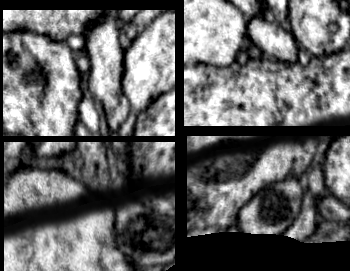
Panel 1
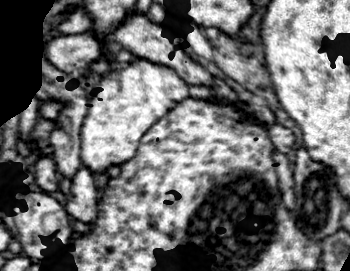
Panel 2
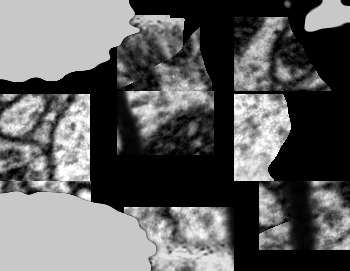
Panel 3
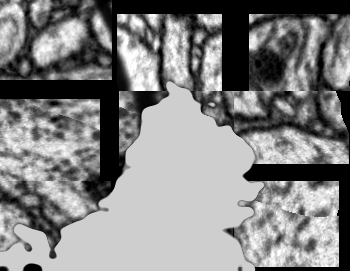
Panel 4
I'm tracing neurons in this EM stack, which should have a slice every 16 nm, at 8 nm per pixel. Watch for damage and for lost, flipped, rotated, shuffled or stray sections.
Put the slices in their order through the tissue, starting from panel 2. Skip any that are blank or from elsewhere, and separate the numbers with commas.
2, 3, 1, 4

